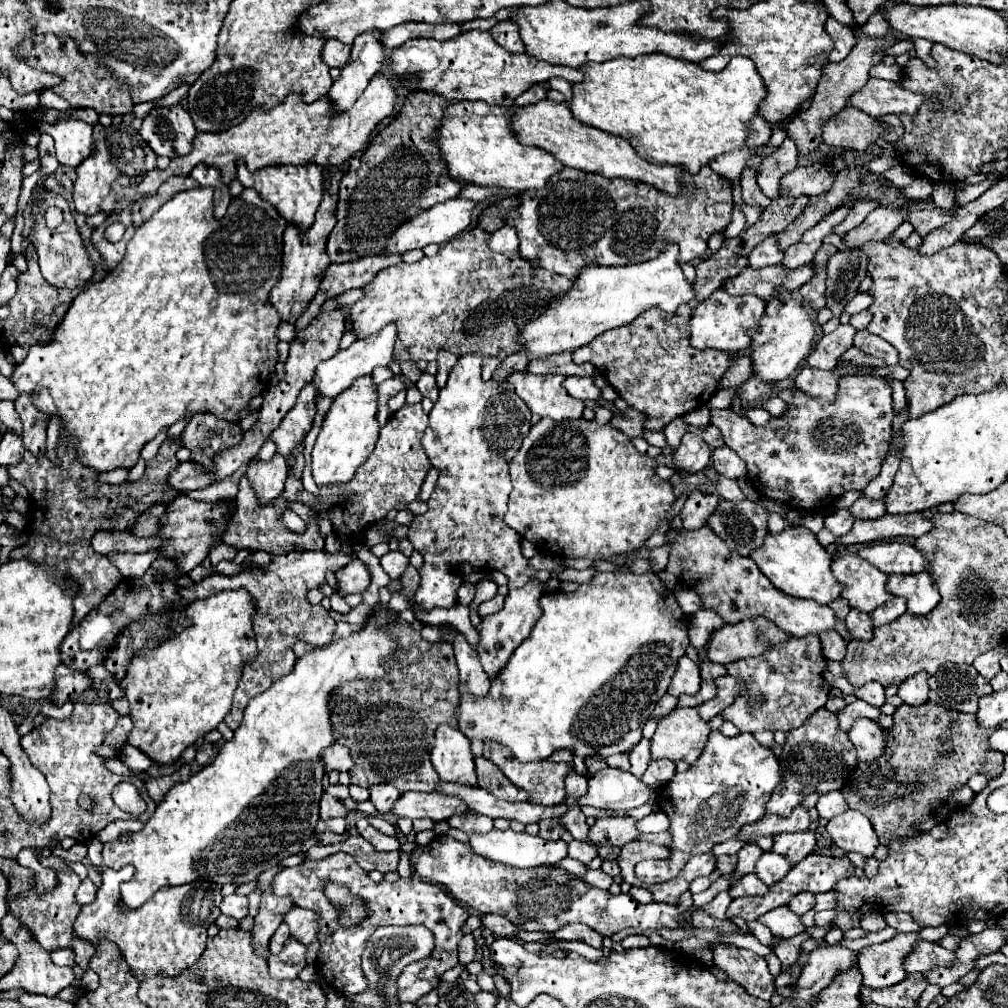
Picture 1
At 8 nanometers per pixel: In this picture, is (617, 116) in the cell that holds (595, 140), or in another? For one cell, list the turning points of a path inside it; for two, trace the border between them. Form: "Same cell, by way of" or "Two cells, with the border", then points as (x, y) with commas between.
Two cells, with the border (567, 102), (574, 119), (584, 123), (584, 125), (590, 125), (590, 127), (595, 127), (600, 131), (627, 139), (638, 157), (653, 164), (679, 167)

